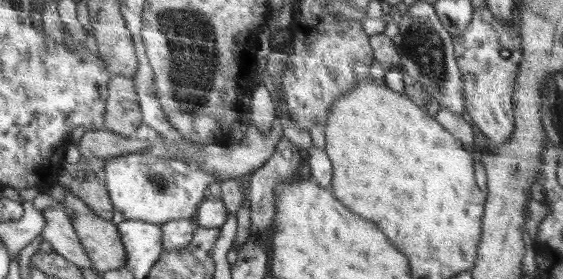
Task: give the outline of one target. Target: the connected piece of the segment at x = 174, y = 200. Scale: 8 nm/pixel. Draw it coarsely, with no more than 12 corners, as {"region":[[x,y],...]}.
{"region":[[115,156],[102,170],[116,211],[189,219],[216,181],[179,159]]}

